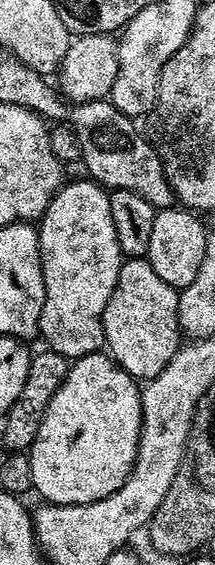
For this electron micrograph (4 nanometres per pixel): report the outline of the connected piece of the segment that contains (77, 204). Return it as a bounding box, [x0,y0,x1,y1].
[37,178,124,358]

